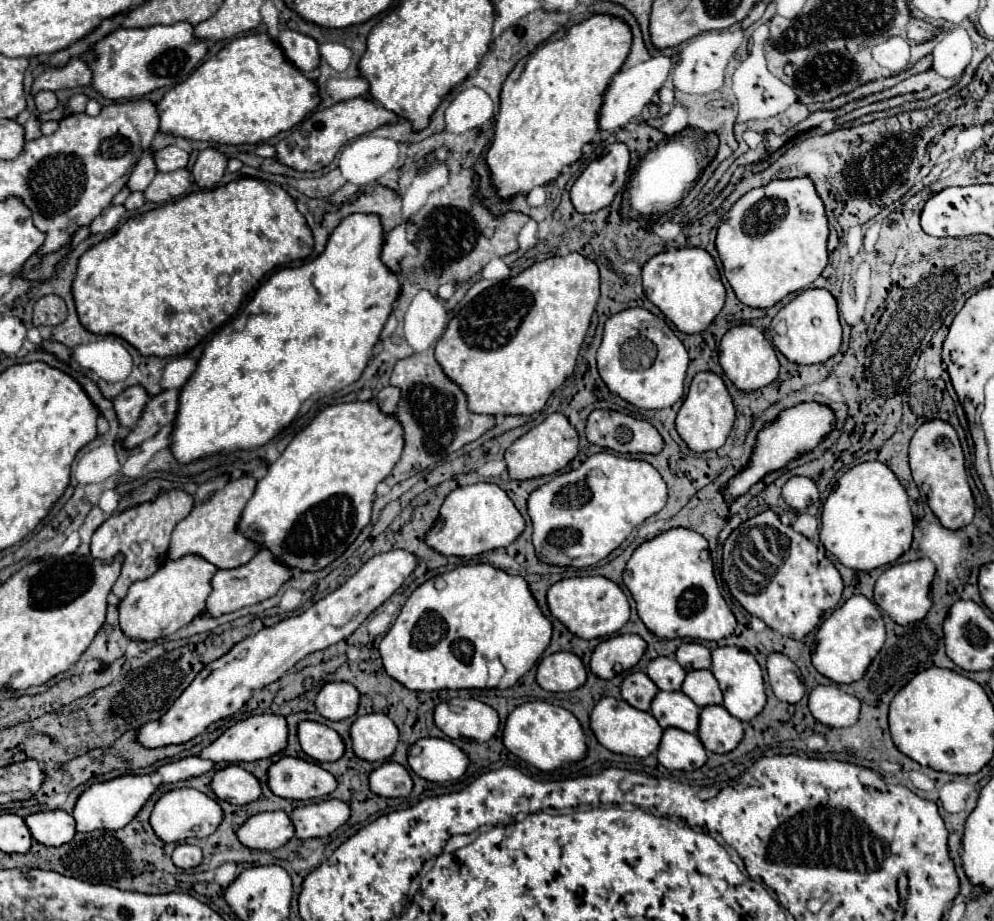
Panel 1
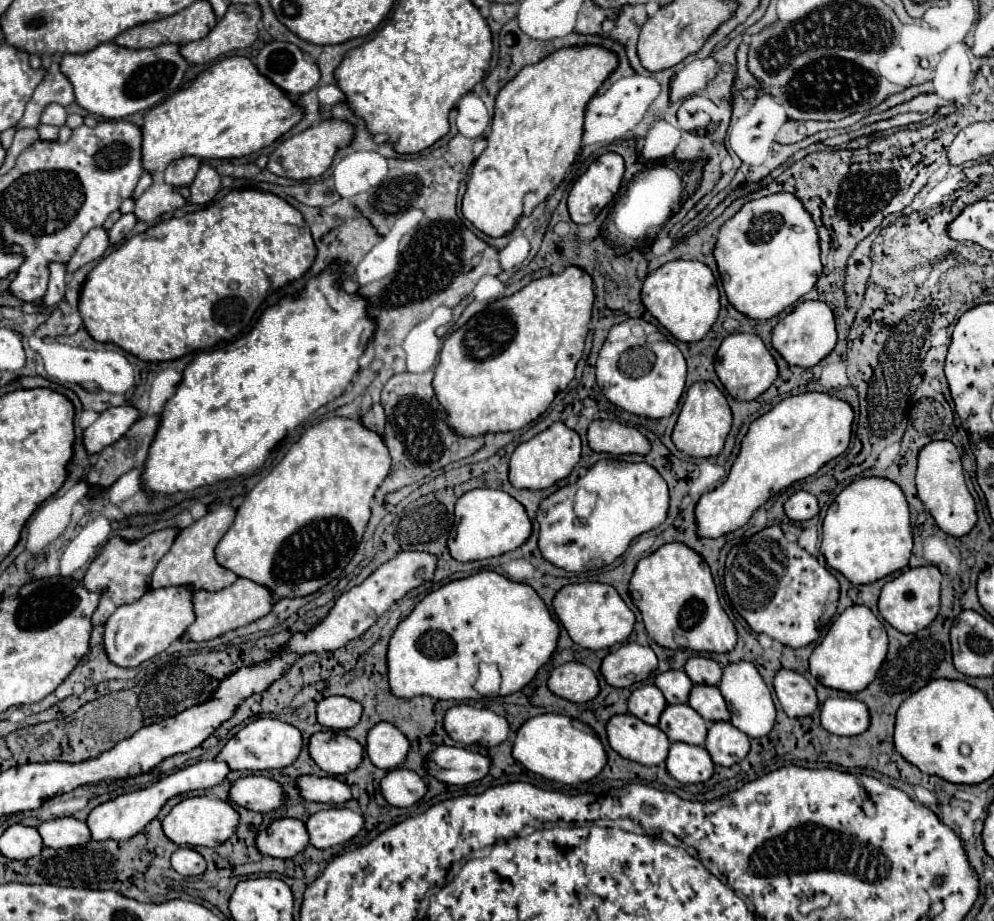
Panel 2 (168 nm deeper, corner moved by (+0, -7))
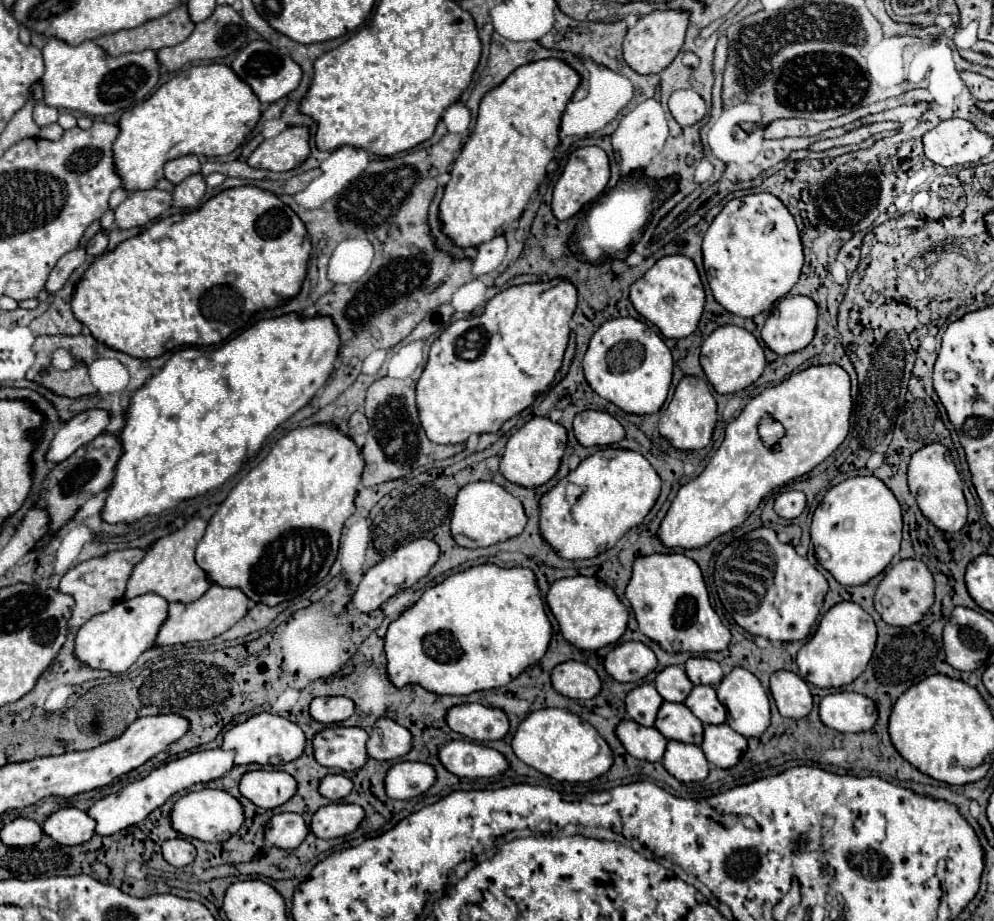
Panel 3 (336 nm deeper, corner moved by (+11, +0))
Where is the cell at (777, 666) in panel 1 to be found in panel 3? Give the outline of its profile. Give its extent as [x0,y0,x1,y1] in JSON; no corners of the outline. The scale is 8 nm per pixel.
[770,671,812,719]

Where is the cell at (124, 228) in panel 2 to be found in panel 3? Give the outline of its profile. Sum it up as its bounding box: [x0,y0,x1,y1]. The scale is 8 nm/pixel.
[86,231,108,257]

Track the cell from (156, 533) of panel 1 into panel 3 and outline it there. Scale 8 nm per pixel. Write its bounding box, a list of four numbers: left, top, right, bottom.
[58,549,146,629]

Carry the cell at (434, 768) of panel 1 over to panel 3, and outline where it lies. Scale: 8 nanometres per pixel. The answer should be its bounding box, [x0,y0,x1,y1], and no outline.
[440,741,510,777]

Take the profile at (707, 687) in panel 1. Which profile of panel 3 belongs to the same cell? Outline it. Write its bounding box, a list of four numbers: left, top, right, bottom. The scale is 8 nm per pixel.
[684,685,726,725]

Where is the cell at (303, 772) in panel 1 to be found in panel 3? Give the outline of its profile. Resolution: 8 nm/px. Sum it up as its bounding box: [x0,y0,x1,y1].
[320,775,352,801]

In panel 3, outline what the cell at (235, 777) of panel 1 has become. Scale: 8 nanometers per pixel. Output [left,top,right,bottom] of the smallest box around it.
[240,771,298,809]

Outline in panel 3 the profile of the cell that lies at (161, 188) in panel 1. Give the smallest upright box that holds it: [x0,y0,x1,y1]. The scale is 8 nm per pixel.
[114,187,172,229]

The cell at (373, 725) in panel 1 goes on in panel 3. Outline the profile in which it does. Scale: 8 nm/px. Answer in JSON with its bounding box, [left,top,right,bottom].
[366,719,412,761]

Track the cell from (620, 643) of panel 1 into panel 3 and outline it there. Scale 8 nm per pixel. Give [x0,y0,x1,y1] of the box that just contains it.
[604,641,656,683]

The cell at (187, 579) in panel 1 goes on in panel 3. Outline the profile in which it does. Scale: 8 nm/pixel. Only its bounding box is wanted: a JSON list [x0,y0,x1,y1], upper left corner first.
[74,593,168,673]

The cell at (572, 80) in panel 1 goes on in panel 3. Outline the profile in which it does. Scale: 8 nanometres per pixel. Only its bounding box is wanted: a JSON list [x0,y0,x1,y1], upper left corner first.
[438,59,580,247]

